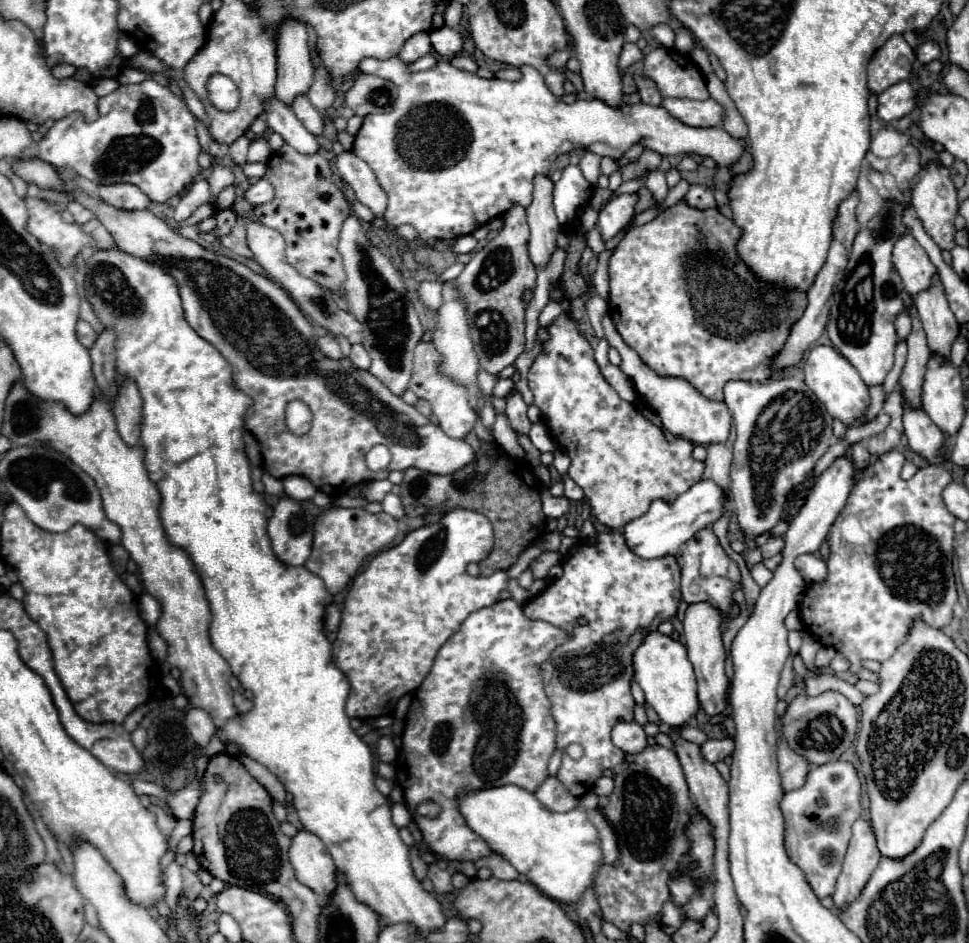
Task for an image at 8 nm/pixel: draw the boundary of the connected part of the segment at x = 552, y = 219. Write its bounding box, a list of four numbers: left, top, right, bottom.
[526,175,560,269]

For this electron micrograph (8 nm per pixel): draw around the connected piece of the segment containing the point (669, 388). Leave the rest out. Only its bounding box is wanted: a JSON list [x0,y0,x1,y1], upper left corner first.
[602,315,732,445]

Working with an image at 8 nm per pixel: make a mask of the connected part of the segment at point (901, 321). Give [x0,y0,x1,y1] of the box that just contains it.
[896,313,912,339]

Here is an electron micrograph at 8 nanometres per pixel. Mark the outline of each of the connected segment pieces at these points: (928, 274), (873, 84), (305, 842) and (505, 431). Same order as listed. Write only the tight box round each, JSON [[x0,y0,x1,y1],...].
[[894,235,938,297],[868,35,914,95],[290,831,338,899],[494,413,526,458]]

